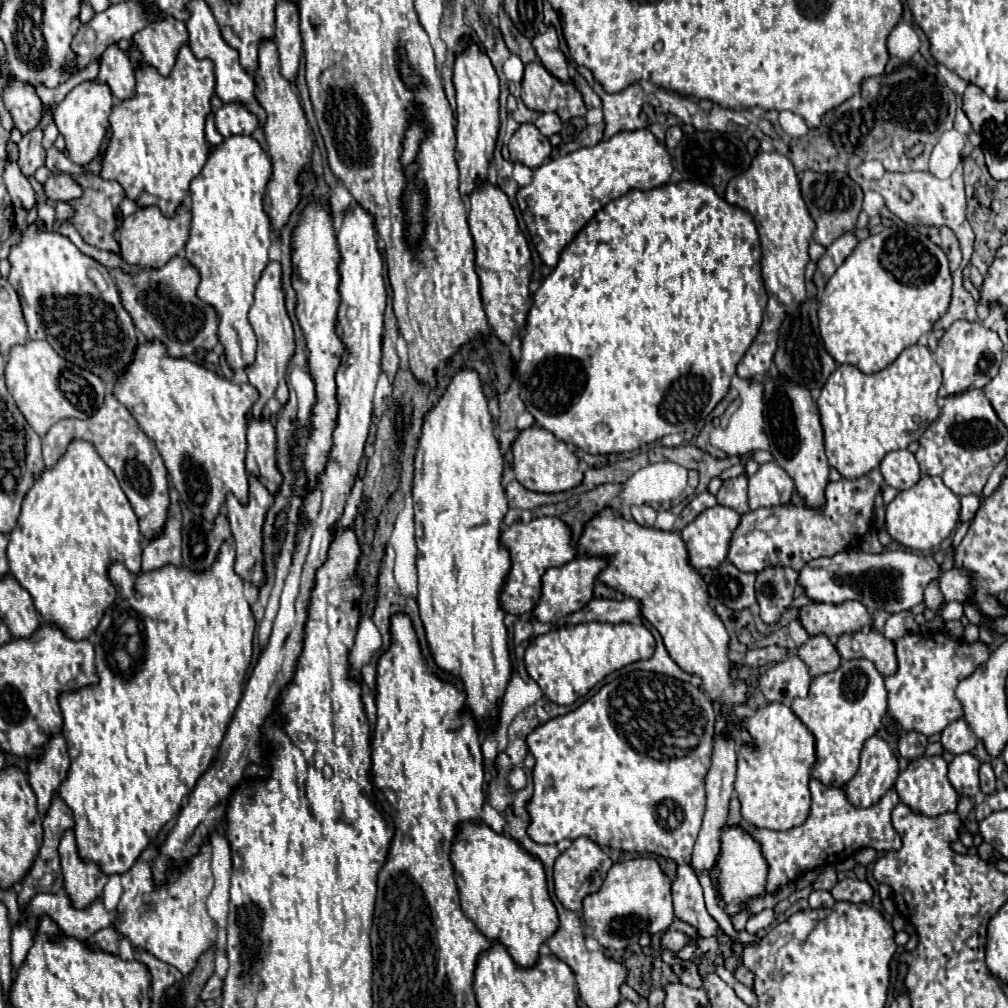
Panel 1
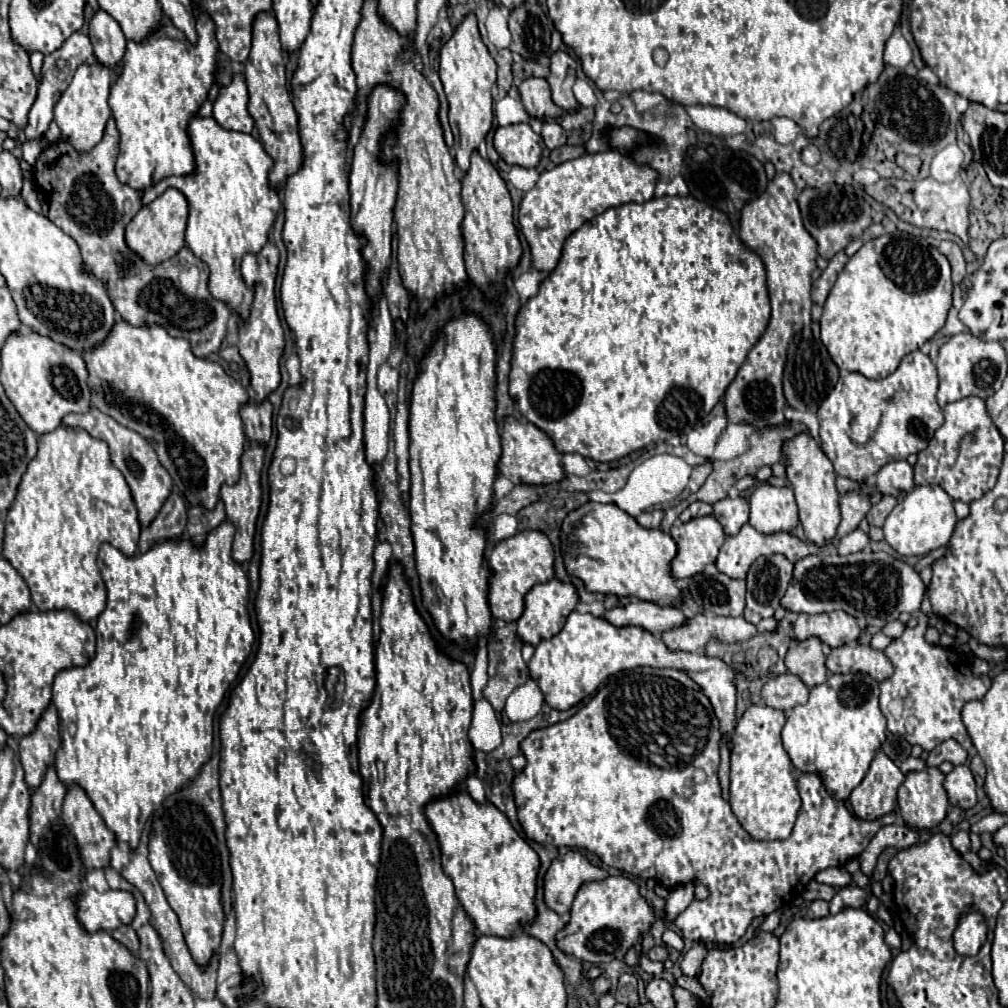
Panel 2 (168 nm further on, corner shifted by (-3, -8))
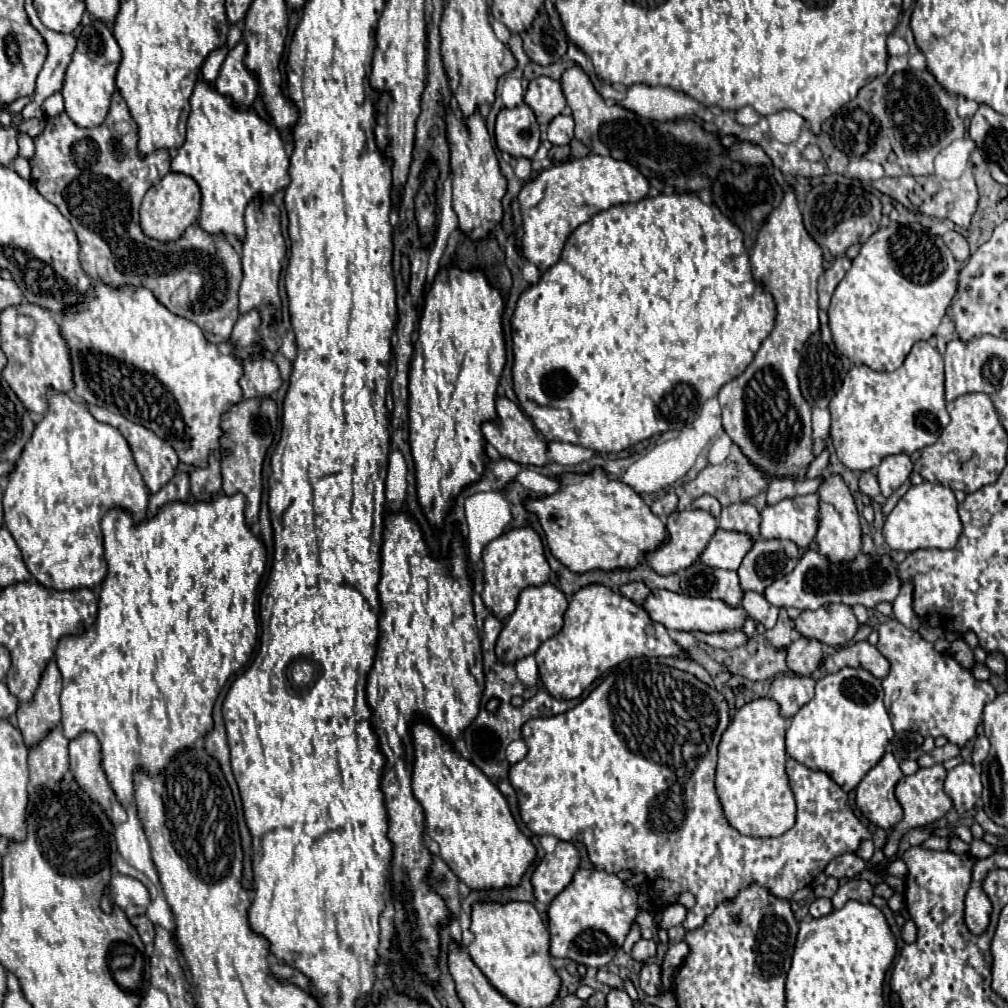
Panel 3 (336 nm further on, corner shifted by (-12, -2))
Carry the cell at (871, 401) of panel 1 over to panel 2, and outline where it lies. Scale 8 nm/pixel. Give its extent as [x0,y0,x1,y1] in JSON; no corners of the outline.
[817,351,943,481]

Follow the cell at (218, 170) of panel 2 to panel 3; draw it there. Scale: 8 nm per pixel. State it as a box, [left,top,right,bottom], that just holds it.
[172,79,288,239]

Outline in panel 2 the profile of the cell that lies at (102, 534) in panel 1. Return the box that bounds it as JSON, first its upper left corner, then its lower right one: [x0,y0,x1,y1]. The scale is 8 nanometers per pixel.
[3,425,139,623]

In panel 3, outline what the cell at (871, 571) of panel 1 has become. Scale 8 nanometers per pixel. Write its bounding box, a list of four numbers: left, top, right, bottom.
[764,549,900,611]

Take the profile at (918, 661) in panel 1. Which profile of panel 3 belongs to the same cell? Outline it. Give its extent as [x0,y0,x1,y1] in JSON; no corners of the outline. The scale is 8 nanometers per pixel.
[878,619,996,747]

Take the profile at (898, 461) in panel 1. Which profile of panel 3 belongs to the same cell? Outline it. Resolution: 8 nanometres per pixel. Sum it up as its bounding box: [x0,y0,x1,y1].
[876,455,912,497]

